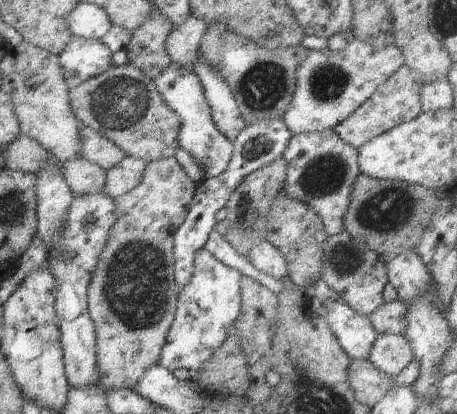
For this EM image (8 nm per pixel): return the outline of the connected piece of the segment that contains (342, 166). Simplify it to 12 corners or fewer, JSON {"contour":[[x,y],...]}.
{"contour":[[329,129],[293,134],[283,192],[343,234],[357,149]]}

